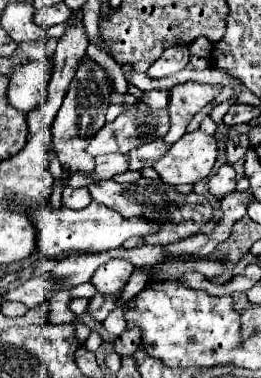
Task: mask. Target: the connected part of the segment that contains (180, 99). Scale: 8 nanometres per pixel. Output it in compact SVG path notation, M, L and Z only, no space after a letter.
M182 83L172 89L168 113L170 113L170 131L166 133L166 143L176 143L184 133L190 119L206 105L214 103L216 95L222 93L224 85L204 85L204 83Z

